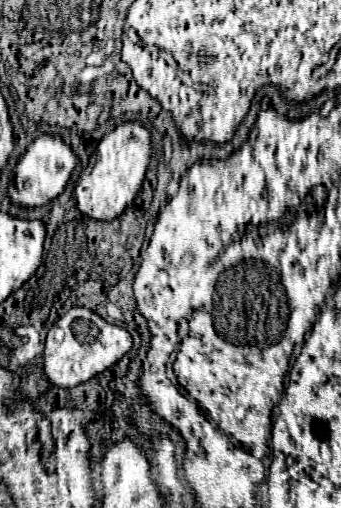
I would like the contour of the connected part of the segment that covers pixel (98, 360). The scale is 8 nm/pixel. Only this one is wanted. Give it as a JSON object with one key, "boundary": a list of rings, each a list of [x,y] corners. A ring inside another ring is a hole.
{"boundary":[[[72,308],[50,328],[44,346],[44,372],[48,380],[60,388],[72,388],[114,366],[124,354],[128,354],[132,348],[132,336],[126,328],[108,324],[88,308]]]}

